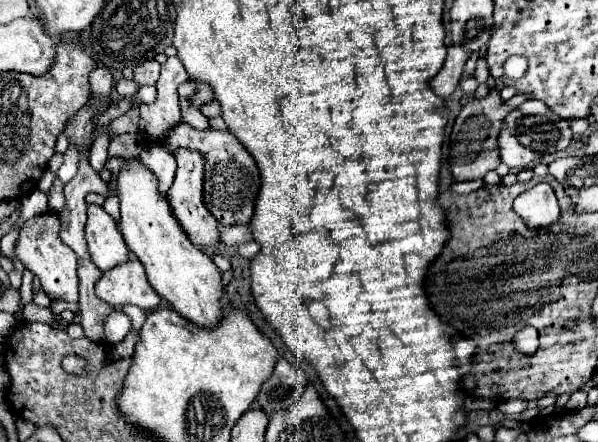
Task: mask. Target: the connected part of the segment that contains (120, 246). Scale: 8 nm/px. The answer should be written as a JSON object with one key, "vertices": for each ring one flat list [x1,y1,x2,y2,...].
{"vertices":[[88,206,88,222,86,222,86,240,92,262,102,270,110,270,128,260,128,248,122,240,122,234,114,222,114,218,104,212,102,206]]}

